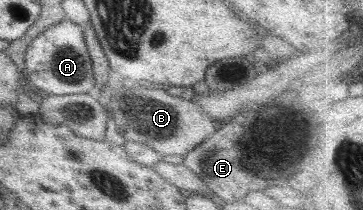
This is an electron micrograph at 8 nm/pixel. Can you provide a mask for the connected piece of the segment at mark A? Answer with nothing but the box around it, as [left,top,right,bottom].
[24,19,94,95]

